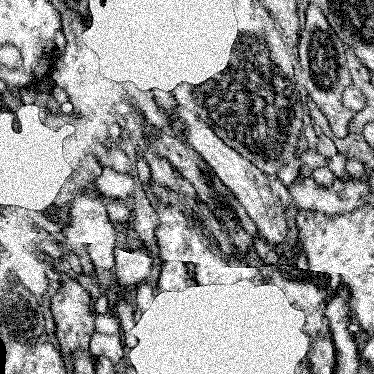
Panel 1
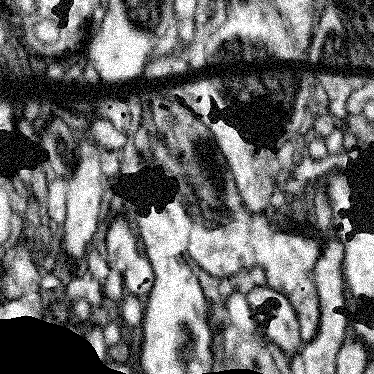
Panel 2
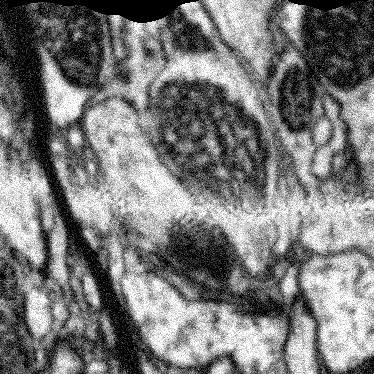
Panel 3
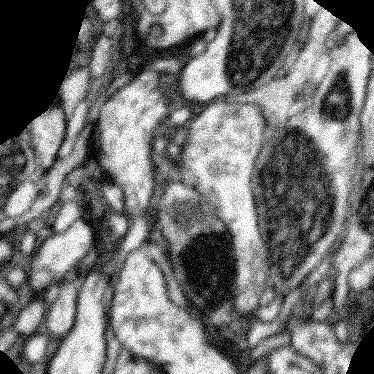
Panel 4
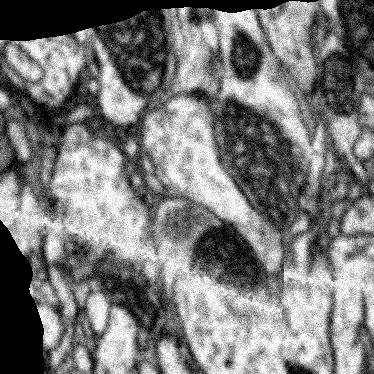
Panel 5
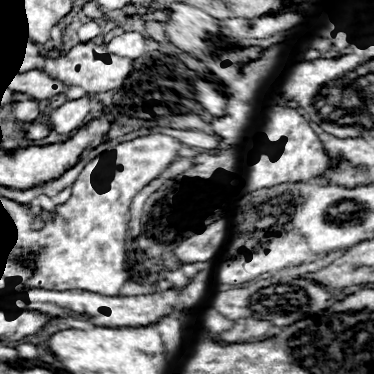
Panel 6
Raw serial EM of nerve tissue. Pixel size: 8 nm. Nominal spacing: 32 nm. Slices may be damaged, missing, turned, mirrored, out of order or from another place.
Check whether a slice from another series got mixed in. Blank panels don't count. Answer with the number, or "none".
none

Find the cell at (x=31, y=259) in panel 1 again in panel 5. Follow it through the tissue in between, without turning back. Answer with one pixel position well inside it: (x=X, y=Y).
(x=48, y=325)

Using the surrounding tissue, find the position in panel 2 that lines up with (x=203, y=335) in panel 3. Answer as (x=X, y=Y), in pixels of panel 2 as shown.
(x=236, y=247)

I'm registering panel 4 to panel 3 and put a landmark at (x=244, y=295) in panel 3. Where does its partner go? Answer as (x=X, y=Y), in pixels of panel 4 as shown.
(x=219, y=330)

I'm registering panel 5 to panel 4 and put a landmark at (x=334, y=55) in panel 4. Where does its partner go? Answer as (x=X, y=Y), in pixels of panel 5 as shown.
(x=214, y=15)

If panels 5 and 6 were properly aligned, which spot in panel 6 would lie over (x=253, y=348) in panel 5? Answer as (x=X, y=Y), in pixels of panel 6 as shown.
(x=103, y=218)

